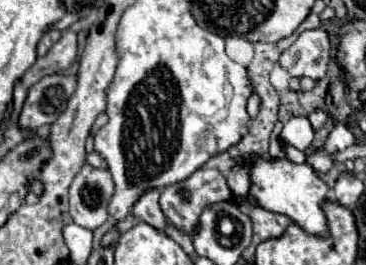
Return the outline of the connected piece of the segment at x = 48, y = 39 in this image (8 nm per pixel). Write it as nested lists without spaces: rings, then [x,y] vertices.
[[[47,31],[43,37],[41,37],[41,41],[39,41],[39,45],[37,45],[37,55],[39,57],[43,57],[43,55],[47,55],[47,51],[53,47],[53,43],[57,43],[57,39],[61,37],[61,33],[59,31]]]

